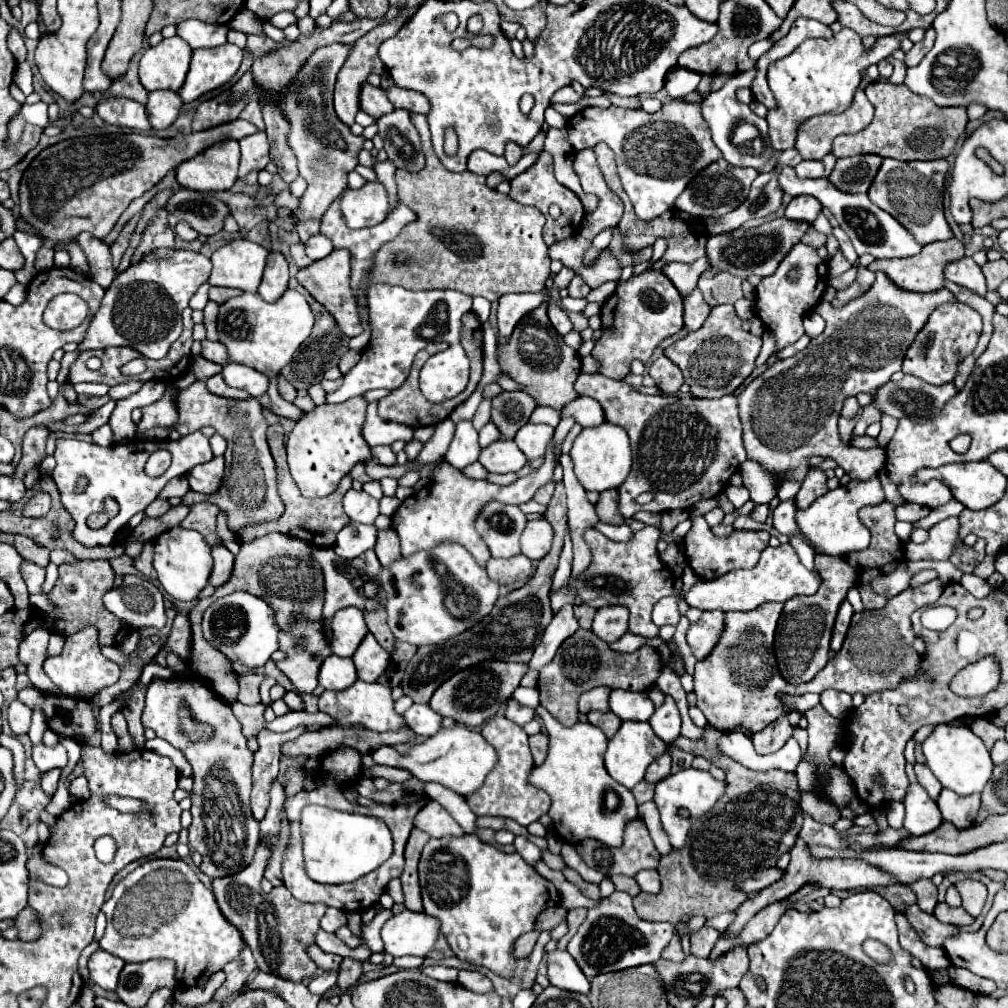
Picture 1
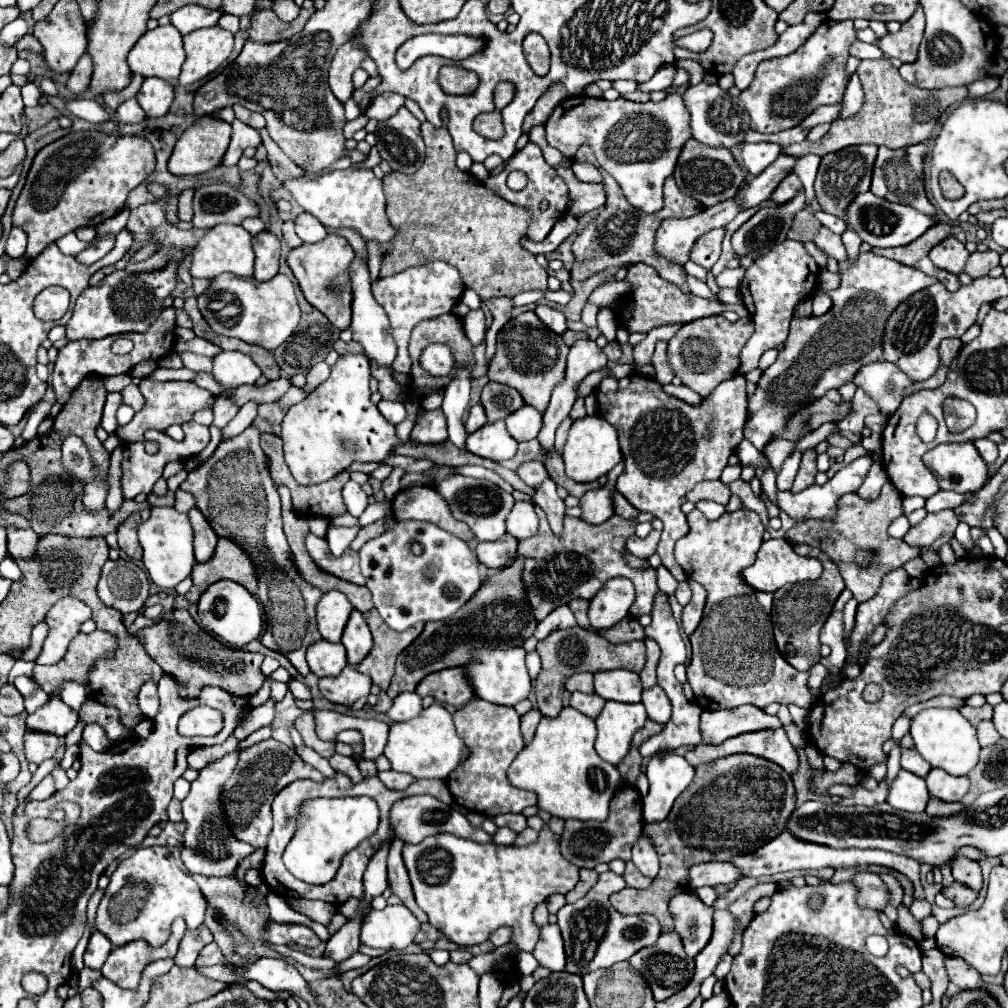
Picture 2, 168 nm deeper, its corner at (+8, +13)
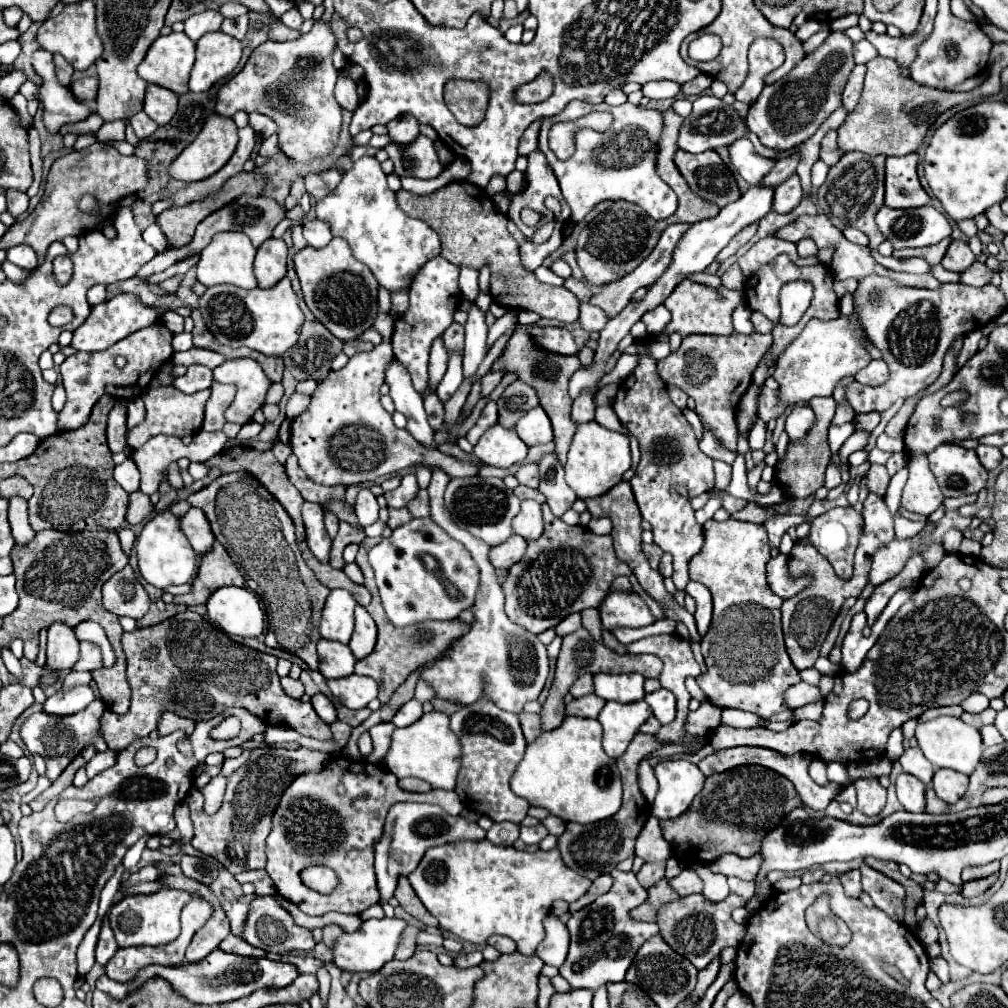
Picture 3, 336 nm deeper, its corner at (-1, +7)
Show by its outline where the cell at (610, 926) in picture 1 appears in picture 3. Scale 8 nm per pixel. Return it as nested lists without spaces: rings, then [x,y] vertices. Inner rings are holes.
[[[611,870],[613,886],[607,894],[599,896],[593,904],[571,914],[567,928],[571,934],[571,946],[567,962],[559,968],[559,974],[573,988],[597,990],[607,982],[621,982],[643,942],[653,938],[659,932],[657,924],[633,922],[629,910],[633,908],[633,896],[647,896],[647,890],[637,882],[633,872]]]

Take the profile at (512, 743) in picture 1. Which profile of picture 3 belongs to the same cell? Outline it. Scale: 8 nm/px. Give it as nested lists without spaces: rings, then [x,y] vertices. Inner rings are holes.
[[[481,698],[475,704],[461,706],[455,714],[451,714],[451,730],[459,736],[463,746],[461,770],[455,786],[463,806],[471,812],[489,816],[493,822],[509,820],[521,824],[521,820],[527,816],[529,802],[513,794],[509,788],[509,780],[523,760],[527,746],[519,726],[519,716],[493,706],[493,702],[487,698]]]

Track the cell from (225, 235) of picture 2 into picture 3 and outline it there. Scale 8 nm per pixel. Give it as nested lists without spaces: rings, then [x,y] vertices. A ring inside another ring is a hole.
[[[219,232],[201,252],[201,260],[197,264],[197,280],[205,286],[217,286],[229,282],[247,290],[255,288],[257,278],[253,272],[253,260],[255,260],[255,246],[243,232]]]

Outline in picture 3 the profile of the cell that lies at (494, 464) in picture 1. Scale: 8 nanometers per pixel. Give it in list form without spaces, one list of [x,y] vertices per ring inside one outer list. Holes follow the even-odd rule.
[[[499,424],[491,426],[475,444],[473,454],[489,466],[509,468],[513,464],[521,464],[527,456],[525,442],[517,436],[515,430],[507,430]]]

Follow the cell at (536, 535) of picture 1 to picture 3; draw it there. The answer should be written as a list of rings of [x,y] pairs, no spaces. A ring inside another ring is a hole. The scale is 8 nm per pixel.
[[[535,500],[521,502],[521,512],[513,522],[513,530],[525,540],[537,540],[543,534],[543,514],[541,506]]]

